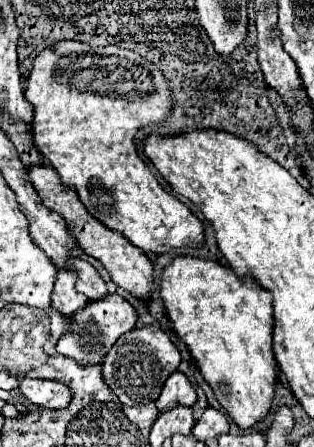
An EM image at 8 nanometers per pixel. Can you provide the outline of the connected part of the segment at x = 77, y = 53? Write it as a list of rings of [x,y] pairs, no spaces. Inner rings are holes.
[[[57,41],[55,45],[49,45],[47,49],[43,49],[35,61],[33,61],[33,69],[31,75],[27,77],[27,87],[25,87],[25,99],[33,103],[35,109],[35,117],[33,117],[33,143],[37,145],[39,153],[43,155],[43,159],[47,159],[51,163],[51,167],[57,171],[61,183],[65,187],[71,187],[77,191],[81,203],[85,205],[85,209],[97,217],[103,225],[107,225],[109,229],[121,231],[133,245],[137,245],[141,251],[145,251],[147,255],[159,255],[159,253],[167,253],[173,247],[199,247],[203,243],[203,225],[201,221],[187,209],[187,205],[182,203],[170,193],[166,192],[158,183],[153,173],[147,169],[147,165],[141,163],[141,157],[135,153],[135,131],[141,125],[149,125],[149,123],[161,123],[165,119],[165,115],[171,109],[171,91],[167,85],[167,79],[163,77],[163,73],[159,71],[159,67],[155,67],[153,63],[149,63],[145,57],[141,57],[135,51],[117,47],[117,45],[109,45],[109,47],[97,47],[93,49],[87,43],[79,43],[79,41]]]

